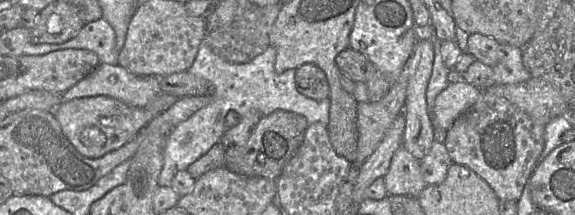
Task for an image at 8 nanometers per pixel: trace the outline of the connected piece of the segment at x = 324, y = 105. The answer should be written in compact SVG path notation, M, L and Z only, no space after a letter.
M204 36L188 72L207 80L211 84L211 101L170 132L164 147L164 163L158 179L159 186L171 186L171 181L177 172L186 170L190 164L221 141L226 131L225 118L229 111L236 111L242 117L250 110L257 110L263 116L276 110L286 110L303 115L309 125L319 122L327 126L330 98L314 100L299 93L295 85L295 69L289 69L278 74L274 69L275 59L276 49L269 46L248 63L230 63L211 50L205 42Z

